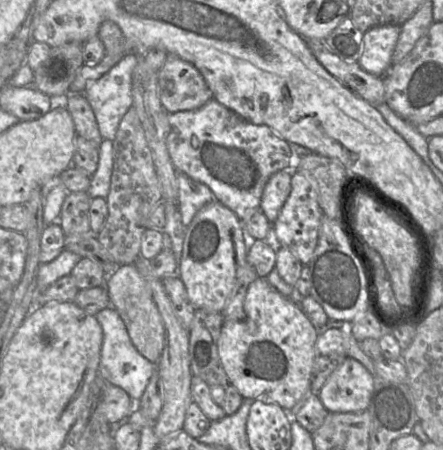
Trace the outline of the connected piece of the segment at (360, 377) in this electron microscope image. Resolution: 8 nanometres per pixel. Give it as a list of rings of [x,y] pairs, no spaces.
[[[347,357],[317,396],[328,412],[356,413],[367,410],[374,389],[373,375],[359,361]]]

